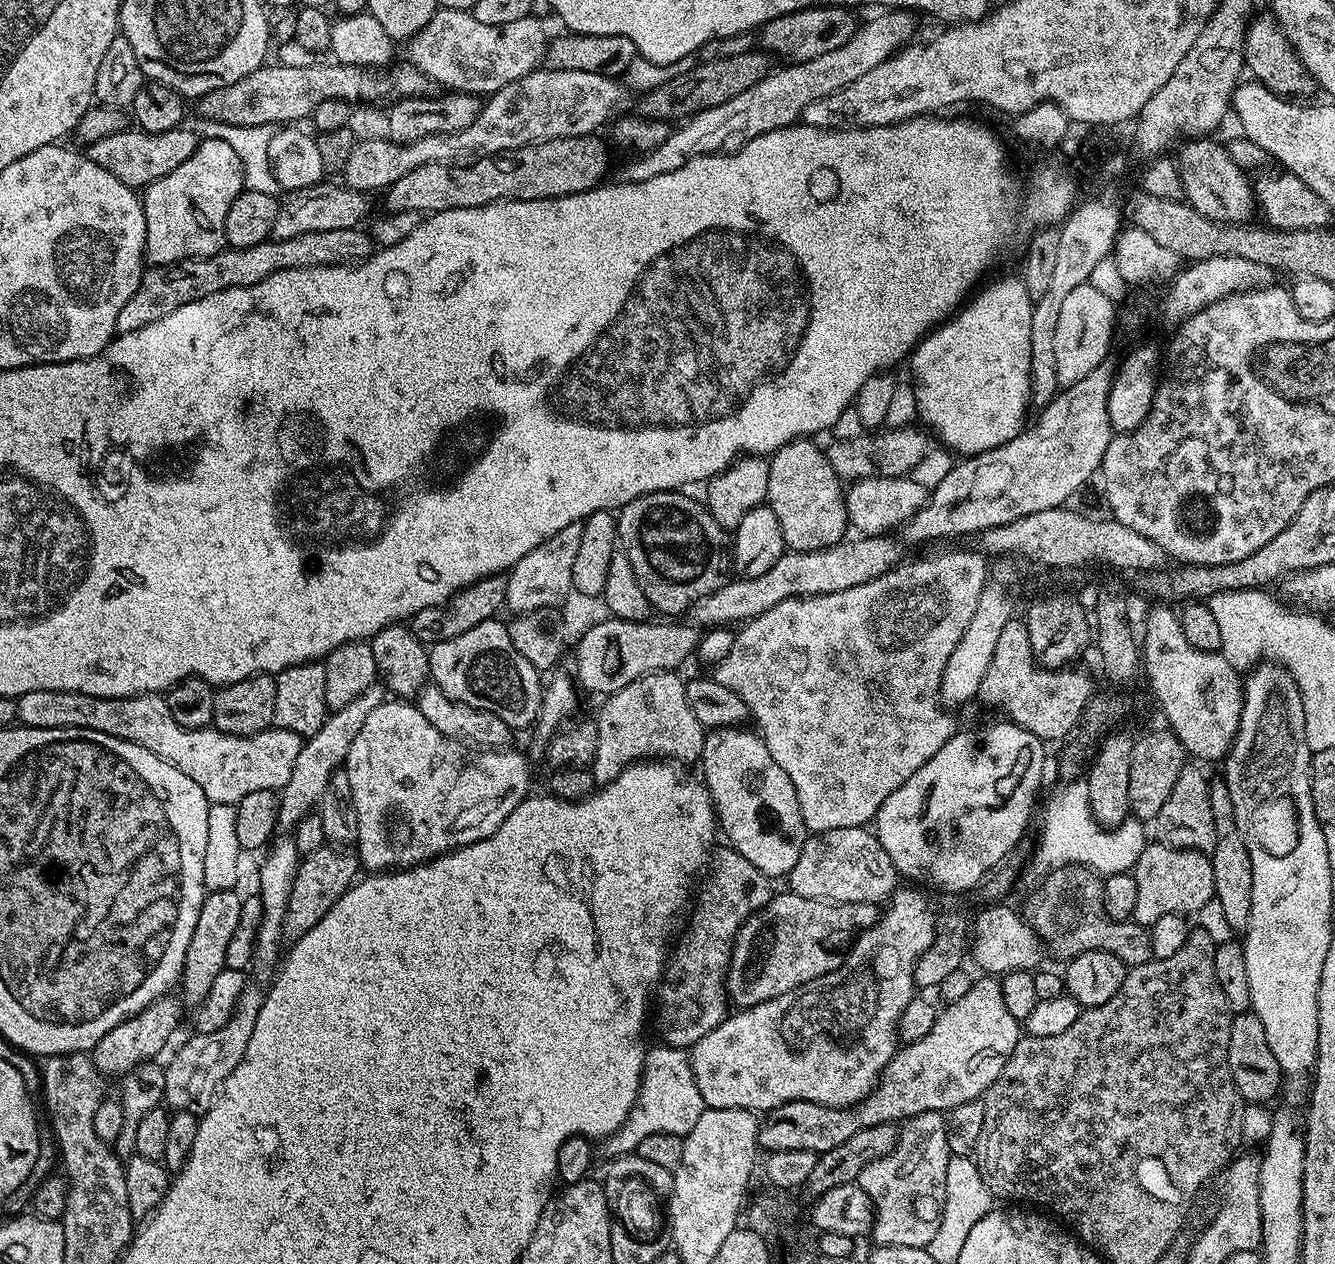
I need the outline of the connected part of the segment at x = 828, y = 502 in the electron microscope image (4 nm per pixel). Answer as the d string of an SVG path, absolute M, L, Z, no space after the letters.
M812 438L791 440L773 452L768 483L766 507L774 510L778 517L778 526L782 526L782 538L785 549L793 552L813 552L823 548L832 548L841 543L849 531L848 511L846 510L846 488L834 474L825 449L816 445Z

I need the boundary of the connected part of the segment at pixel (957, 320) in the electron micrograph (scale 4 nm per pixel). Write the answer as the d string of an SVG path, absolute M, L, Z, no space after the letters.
M1019 275L991 280L966 306L932 329L910 357L912 396L916 399L919 423L936 431L945 449L961 452L959 455L964 458L994 450L1019 436L1026 427L1024 415L1032 399L1032 295Z

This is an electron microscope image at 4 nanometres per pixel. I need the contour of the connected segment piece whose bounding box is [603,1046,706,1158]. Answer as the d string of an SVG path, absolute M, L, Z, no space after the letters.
M659 1047L645 1051L636 1107L622 1127L603 1141L608 1158L635 1153L638 1142L643 1142L649 1134L674 1134L683 1138L694 1128L694 1122L702 1118L706 1105L702 1094L698 1094L698 1082L694 1082L689 1053L683 1048Z

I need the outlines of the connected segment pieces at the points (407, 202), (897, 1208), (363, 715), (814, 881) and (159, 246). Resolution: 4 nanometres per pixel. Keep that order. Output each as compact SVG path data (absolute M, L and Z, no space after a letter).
M599 135L575 136L574 138L554 138L543 140L537 144L527 144L514 150L506 150L494 154L490 158L482 158L482 162L474 162L470 166L454 166L453 164L427 164L418 166L418 170L410 170L398 182L386 189L389 213L404 210L418 210L421 214L431 214L442 210L458 210L459 208L477 208L486 206L495 200L541 200L555 196L569 196L585 192L597 187L605 179L608 172L609 145L600 141Z
M923 1112L910 1117L903 1121L892 1151L862 1170L858 1183L872 1200L870 1236L877 1245L927 1248L930 1238L938 1232L950 1155L946 1142L947 1125L942 1112Z
M379 683L370 685L354 702L329 711L328 717L322 722L322 730L303 741L298 762L294 764L294 771L290 774L290 782L286 782L286 786L279 793L278 825L281 829L295 829L296 823L319 805L330 778L347 761L350 746L354 746L354 738L358 738L358 730L362 730L371 712L386 703L383 691L385 692L385 689Z
M867 827L843 828L809 835L802 846L802 854L798 854L798 862L794 862L794 870L787 874L786 883L802 898L827 900L833 904L870 902L879 905L896 891L898 873L875 831Z
M201 139L200 145L166 178L148 185L142 192L146 218L144 254L152 266L178 264L181 260L200 260L225 247L226 213L234 198L245 191L244 171L238 153L221 140Z

